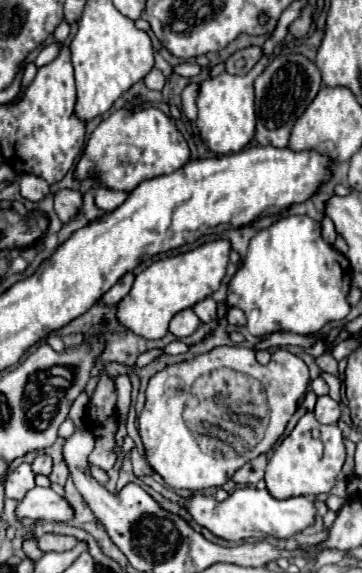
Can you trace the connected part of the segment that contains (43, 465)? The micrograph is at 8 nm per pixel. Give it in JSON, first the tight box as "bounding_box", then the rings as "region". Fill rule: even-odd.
{"bounding_box":[31,452,52,476],"region":[[[42,452],[42,454],[38,454],[38,456],[34,458],[31,465],[34,474],[46,476],[46,474],[50,474],[50,470],[52,470],[52,458]]]}

